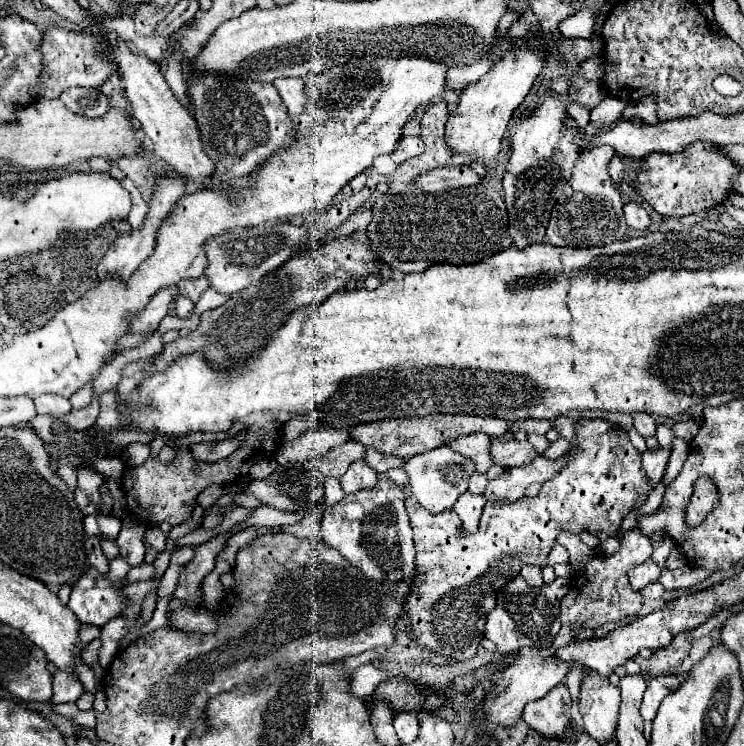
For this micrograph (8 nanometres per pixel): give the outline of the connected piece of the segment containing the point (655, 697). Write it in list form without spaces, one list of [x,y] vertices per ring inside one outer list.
[[[661,674],[661,676],[655,676],[649,684],[647,684],[647,690],[645,690],[645,696],[643,696],[643,704],[641,704],[641,716],[643,720],[653,720],[655,714],[657,714],[657,708],[661,704],[661,700],[675,692],[679,688],[681,680],[677,676],[671,676],[671,674]]]

